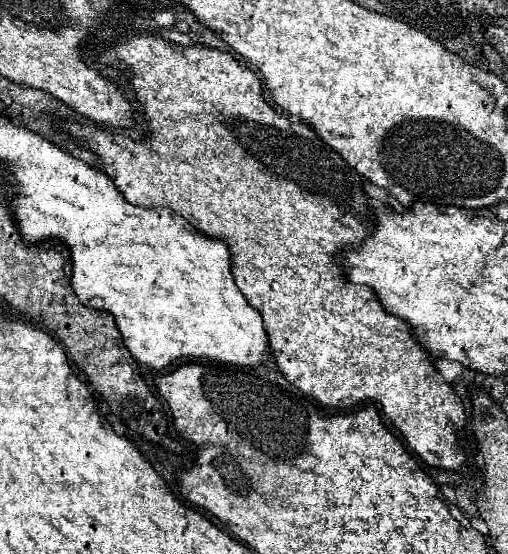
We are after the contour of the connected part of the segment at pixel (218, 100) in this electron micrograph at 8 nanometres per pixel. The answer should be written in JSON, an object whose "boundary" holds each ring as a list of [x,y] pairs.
{"boundary":[[[136,34],[136,36],[120,38],[120,42],[116,46],[112,46],[108,52],[104,52],[100,56],[100,62],[102,64],[118,64],[118,68],[128,70],[124,74],[126,74],[126,78],[130,78],[130,84],[134,86],[136,98],[144,104],[144,113],[149,123],[151,136],[145,140],[135,142],[129,137],[125,139],[124,134],[114,134],[114,132],[108,132],[108,130],[100,130],[94,124],[88,124],[88,128],[82,128],[82,138],[80,138],[80,140],[84,140],[82,144],[86,148],[90,148],[94,154],[100,156],[104,172],[114,180],[114,184],[118,186],[118,190],[124,194],[124,198],[130,204],[144,206],[144,208],[170,208],[174,212],[178,210],[178,214],[184,216],[196,230],[204,232],[210,238],[224,240],[230,246],[232,274],[234,274],[236,286],[242,290],[248,304],[262,314],[264,328],[266,328],[268,338],[270,338],[270,350],[272,350],[274,360],[280,366],[282,374],[286,376],[286,380],[290,384],[294,384],[296,388],[302,388],[304,394],[316,398],[318,402],[322,402],[327,407],[344,409],[368,400],[370,402],[380,402],[384,414],[394,422],[394,426],[408,440],[408,446],[414,452],[418,452],[434,468],[462,472],[462,470],[468,470],[472,464],[480,464],[478,452],[472,458],[472,456],[466,456],[458,446],[456,430],[466,424],[466,412],[464,412],[462,398],[456,394],[452,384],[446,382],[442,378],[442,374],[436,370],[436,366],[430,358],[430,352],[422,344],[418,344],[418,340],[414,340],[412,324],[408,324],[404,318],[390,316],[382,308],[382,304],[378,302],[378,296],[374,296],[376,292],[370,290],[368,286],[356,286],[350,280],[346,280],[344,270],[338,264],[338,254],[344,248],[356,248],[356,246],[364,244],[364,240],[370,236],[370,232],[374,228],[374,210],[368,204],[368,196],[364,192],[362,176],[354,168],[350,168],[336,150],[332,150],[328,144],[324,144],[310,124],[290,122],[286,116],[278,114],[274,110],[274,106],[266,102],[266,98],[262,94],[260,78],[252,70],[242,68],[228,52],[220,52],[220,50],[214,50],[214,48],[208,48],[208,46],[186,48],[186,46],[180,46],[180,44],[166,42],[160,36]]]}

